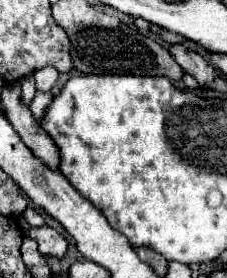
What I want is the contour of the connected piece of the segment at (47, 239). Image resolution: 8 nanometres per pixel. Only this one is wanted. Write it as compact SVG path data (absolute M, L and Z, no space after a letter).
M20 219L19 223L23 231L25 229L25 234L27 234L27 236L31 236L33 240L37 240L39 252L41 252L43 256L57 256L57 258L65 256L69 242L67 242L65 236L59 234L55 228L51 228L51 226L27 228L27 224L25 224L23 219Z

